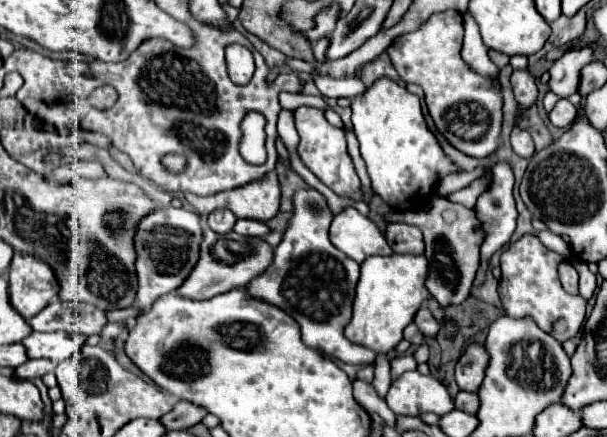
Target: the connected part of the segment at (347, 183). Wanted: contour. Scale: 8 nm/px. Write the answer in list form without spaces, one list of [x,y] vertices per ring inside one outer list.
[[[299,106],[295,110],[295,124],[297,124],[297,132],[299,132],[299,156],[303,160],[303,164],[325,184],[329,186],[337,196],[341,198],[349,198],[355,202],[363,200],[363,192],[361,192],[361,184],[359,184],[359,176],[355,174],[351,156],[347,154],[347,142],[345,142],[345,130],[331,126],[323,112],[317,108],[309,108],[309,106]]]

